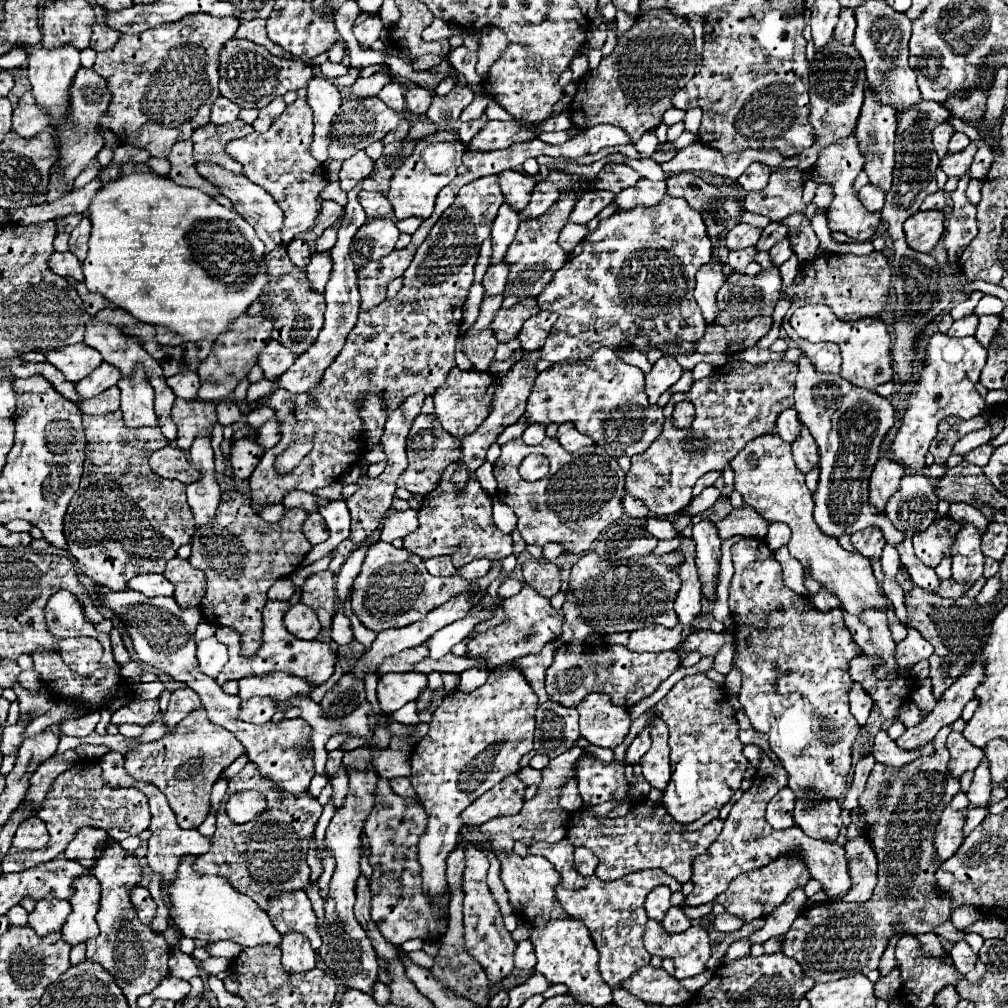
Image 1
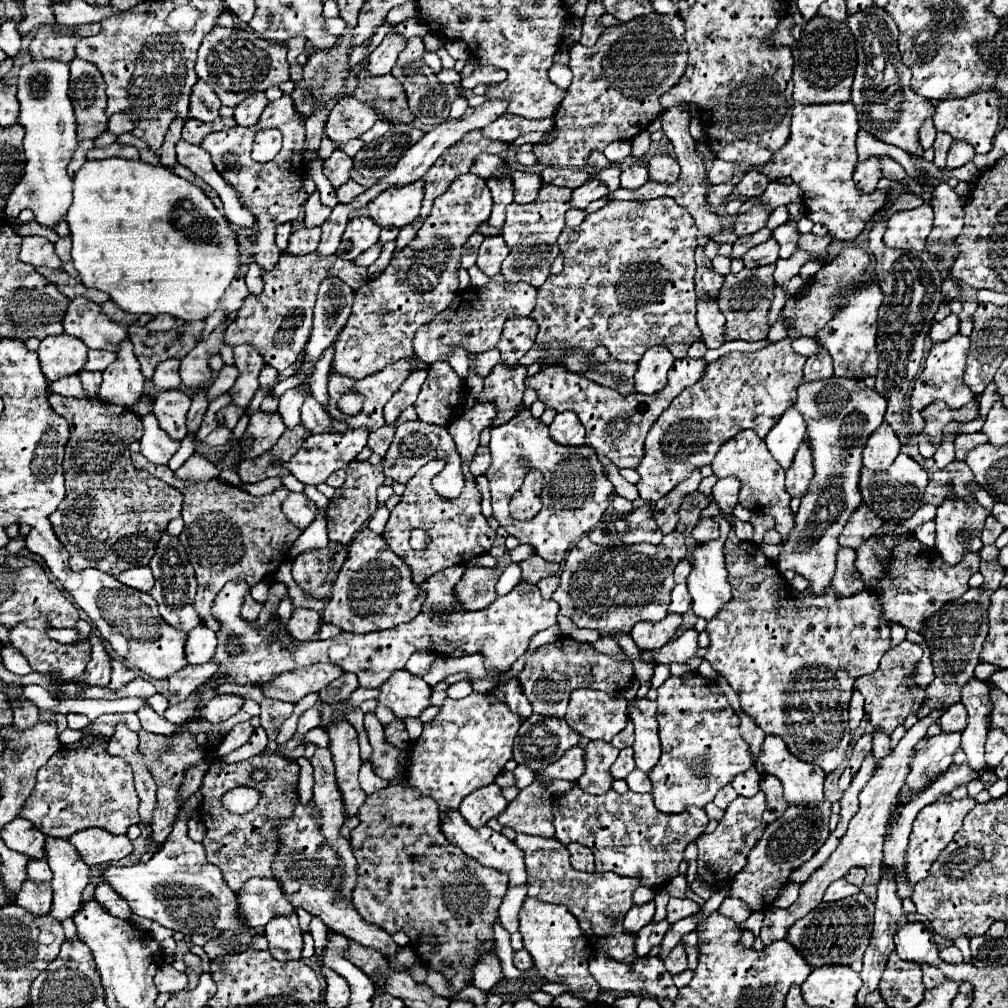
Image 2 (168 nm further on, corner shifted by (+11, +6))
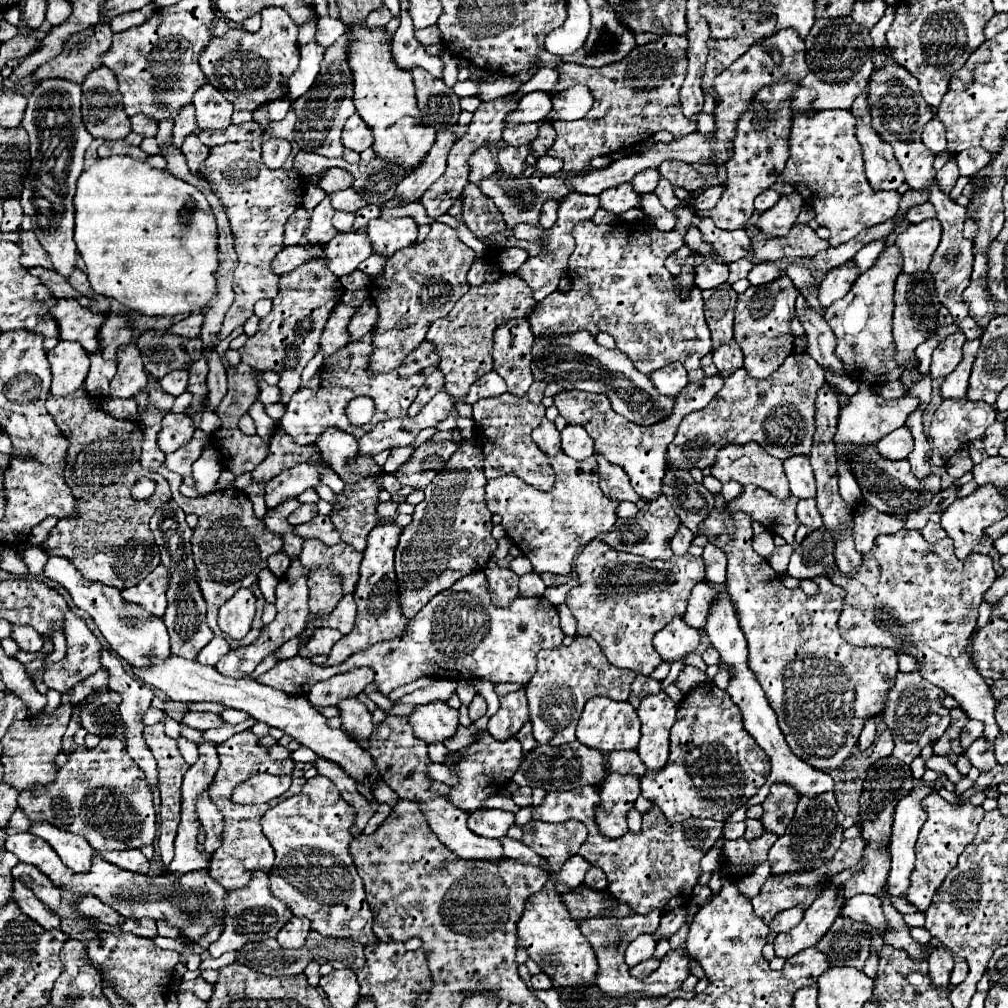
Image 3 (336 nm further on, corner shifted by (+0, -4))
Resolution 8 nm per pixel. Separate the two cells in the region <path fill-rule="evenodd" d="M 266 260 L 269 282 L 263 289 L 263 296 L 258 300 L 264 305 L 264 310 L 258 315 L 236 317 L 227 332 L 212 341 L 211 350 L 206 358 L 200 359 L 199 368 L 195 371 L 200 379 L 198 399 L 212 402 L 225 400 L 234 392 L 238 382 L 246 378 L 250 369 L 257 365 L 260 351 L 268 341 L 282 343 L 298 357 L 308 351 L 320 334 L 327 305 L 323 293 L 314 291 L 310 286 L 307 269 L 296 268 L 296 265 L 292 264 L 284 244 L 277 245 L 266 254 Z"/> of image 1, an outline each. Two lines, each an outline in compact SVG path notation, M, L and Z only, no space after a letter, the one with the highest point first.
M284 244L277 245L274 250L266 254L266 260L269 282L258 301L264 305L264 310L261 311L264 317L272 318L271 340L278 341L291 349L296 357L301 356L316 341L324 325L327 306L325 296L310 286L307 269L296 268L296 265L292 264Z
M262 312L254 316L236 317L236 320L232 320L227 332L212 341L207 357L200 359L199 368L195 371L200 379L197 398L203 401L219 402L234 392L238 382L246 378L250 369L257 365L260 351L264 349L268 341L271 341L272 327L272 318L264 317Z

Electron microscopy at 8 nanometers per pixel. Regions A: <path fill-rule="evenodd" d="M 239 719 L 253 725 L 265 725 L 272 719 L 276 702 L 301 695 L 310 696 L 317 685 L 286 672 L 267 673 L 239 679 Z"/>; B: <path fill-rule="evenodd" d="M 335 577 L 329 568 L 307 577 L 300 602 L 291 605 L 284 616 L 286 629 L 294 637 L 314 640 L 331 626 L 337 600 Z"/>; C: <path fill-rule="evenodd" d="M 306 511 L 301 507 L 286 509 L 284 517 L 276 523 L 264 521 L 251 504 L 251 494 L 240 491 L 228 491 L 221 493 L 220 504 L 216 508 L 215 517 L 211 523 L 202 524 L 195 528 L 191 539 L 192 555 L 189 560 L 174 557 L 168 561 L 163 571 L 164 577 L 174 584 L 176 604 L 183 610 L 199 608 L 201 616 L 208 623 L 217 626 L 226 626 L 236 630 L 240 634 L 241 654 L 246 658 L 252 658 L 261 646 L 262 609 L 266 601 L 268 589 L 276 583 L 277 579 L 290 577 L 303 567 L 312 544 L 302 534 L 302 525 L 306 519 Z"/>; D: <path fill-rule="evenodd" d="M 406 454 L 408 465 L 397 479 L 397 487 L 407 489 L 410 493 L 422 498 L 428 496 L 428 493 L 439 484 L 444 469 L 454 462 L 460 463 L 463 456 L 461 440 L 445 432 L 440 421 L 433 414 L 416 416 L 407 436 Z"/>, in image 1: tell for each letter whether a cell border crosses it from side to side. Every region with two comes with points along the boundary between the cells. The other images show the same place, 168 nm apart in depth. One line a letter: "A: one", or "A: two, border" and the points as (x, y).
A: two, border (241, 700), (256, 695), (270, 697), (275, 702)
B: two, border (300, 602), (303, 602), (313, 610), (322, 630)
C: two, border (189, 559), (203, 573), (206, 582), (199, 608)
D: one

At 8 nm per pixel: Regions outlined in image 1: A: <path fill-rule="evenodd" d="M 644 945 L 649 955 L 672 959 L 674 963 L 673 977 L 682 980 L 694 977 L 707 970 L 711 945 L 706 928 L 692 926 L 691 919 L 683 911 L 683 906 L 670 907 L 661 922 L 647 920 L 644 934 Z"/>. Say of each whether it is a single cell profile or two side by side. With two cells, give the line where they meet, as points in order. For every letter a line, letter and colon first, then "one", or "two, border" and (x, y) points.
A: two, border (661, 922), (661, 927), (669, 933), (682, 932), (691, 926)

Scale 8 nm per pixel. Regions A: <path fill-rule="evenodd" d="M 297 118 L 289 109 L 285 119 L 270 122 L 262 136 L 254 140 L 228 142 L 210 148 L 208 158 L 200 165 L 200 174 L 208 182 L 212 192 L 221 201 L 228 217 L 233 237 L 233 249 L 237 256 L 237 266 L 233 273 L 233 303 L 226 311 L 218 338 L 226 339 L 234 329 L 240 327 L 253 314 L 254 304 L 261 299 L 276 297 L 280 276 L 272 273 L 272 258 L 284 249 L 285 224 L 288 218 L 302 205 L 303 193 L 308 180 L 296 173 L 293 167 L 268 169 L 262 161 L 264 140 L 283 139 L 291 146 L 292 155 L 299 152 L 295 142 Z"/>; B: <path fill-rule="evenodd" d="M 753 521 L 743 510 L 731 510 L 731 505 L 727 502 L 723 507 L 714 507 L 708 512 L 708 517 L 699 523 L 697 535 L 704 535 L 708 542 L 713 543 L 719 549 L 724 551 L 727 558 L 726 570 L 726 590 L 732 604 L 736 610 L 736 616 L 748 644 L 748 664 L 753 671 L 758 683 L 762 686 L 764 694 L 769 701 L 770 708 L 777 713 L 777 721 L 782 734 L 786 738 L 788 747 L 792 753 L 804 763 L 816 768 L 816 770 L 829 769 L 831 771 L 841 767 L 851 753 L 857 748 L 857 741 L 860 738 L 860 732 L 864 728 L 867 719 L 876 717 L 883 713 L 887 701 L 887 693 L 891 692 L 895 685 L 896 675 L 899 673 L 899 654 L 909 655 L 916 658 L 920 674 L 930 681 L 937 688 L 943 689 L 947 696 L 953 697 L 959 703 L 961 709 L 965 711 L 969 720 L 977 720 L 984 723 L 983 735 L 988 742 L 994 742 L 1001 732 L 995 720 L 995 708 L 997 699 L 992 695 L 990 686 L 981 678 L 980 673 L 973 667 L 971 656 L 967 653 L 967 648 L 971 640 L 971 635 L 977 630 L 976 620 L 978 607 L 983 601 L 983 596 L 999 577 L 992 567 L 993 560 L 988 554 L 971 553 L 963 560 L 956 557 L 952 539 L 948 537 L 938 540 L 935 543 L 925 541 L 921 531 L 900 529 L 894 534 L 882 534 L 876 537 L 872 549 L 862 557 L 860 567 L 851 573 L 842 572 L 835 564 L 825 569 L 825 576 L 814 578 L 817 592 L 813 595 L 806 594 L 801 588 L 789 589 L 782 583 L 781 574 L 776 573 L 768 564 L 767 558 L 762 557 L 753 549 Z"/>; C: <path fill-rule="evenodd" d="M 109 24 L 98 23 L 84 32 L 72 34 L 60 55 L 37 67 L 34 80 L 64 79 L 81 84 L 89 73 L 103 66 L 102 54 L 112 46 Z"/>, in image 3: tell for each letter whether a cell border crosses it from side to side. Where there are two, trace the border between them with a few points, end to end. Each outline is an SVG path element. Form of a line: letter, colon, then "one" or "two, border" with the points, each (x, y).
A: one
B: two, border (824, 576), (844, 591), (837, 621), (838, 632), (852, 644), (888, 648), (898, 654)
C: one

